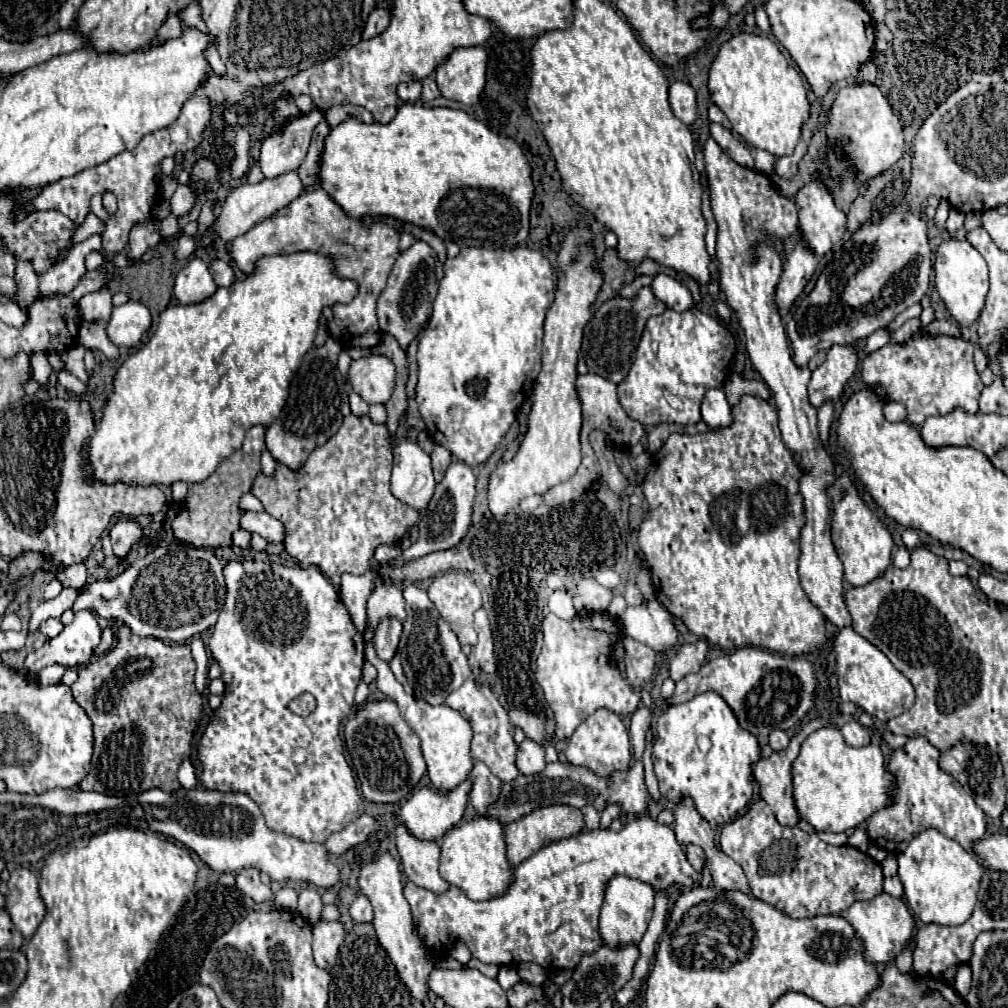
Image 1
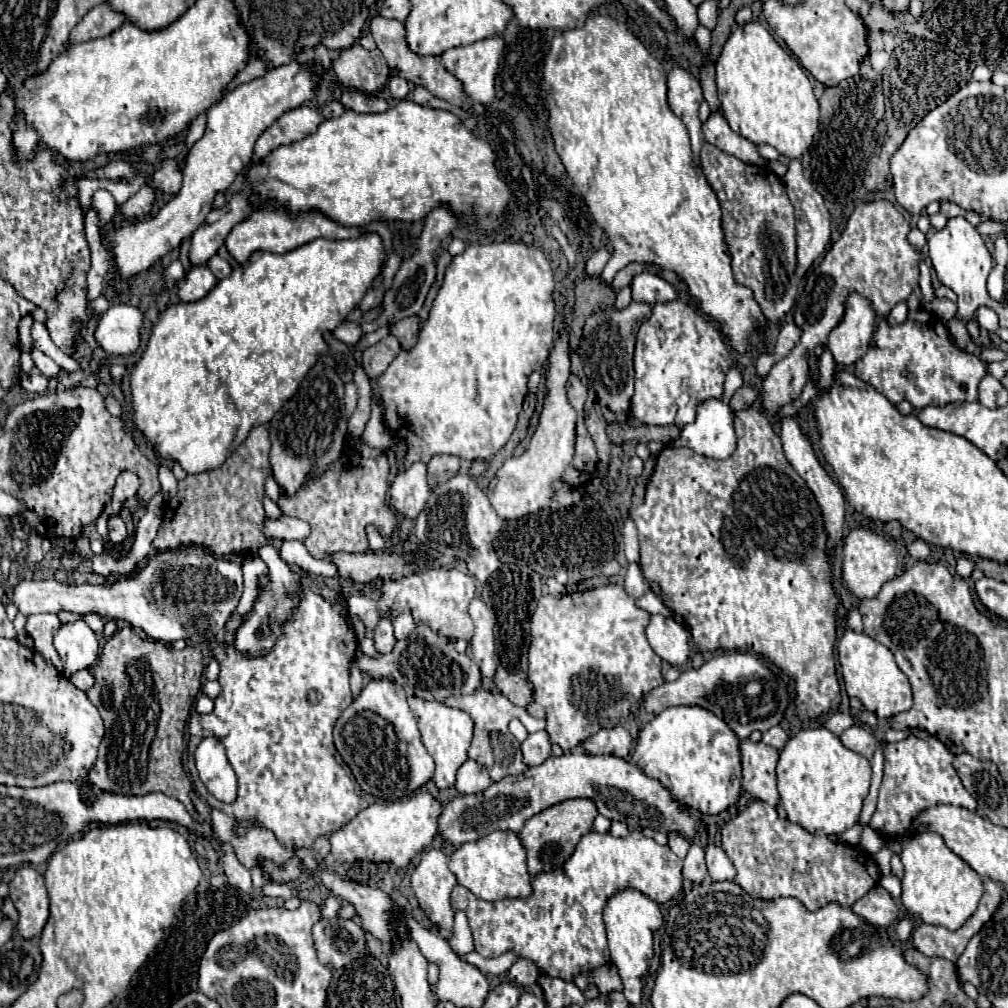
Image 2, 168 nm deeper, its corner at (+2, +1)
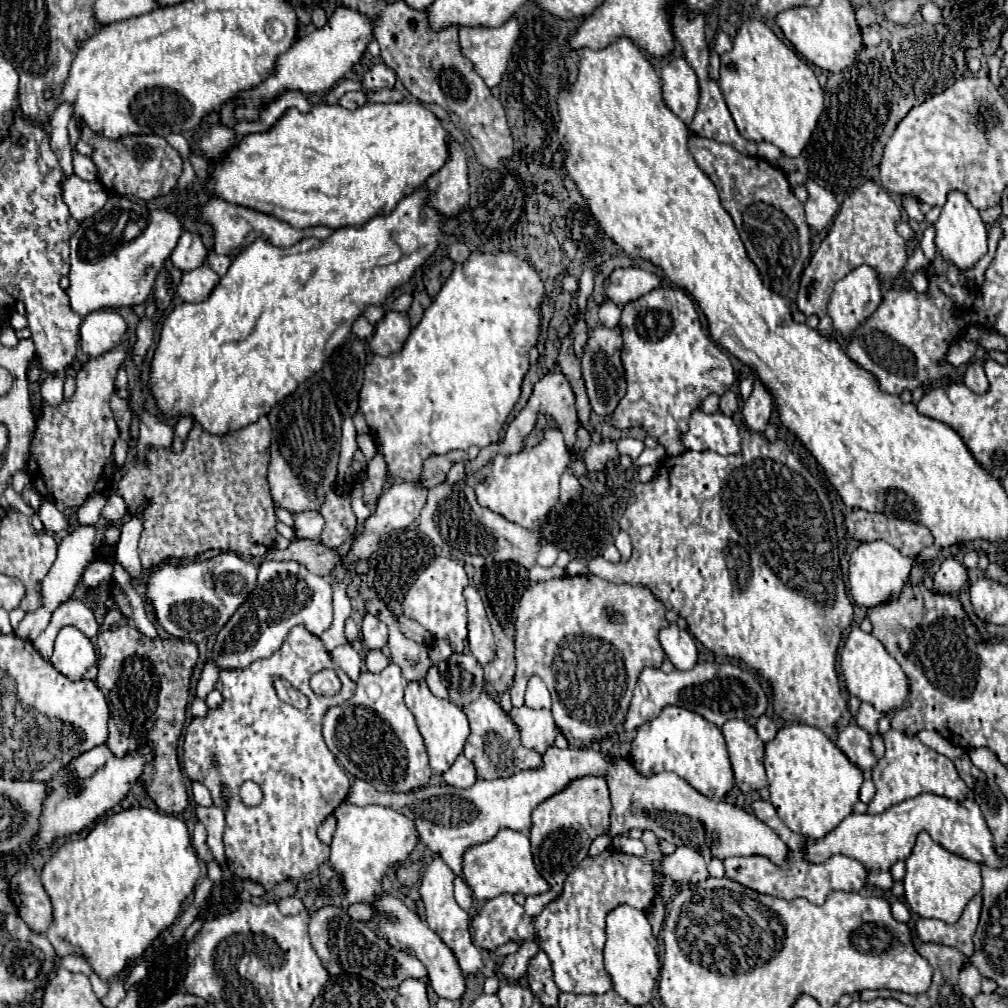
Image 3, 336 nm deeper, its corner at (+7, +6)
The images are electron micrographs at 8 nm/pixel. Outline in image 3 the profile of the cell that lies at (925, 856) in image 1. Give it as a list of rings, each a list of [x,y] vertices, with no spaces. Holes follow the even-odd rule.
[[[926,831],[918,835],[916,845],[906,859],[906,875],[902,883],[904,899],[914,913],[926,919],[940,919],[944,923],[956,923],[966,903],[982,889],[980,865],[946,851],[940,843],[932,841]]]

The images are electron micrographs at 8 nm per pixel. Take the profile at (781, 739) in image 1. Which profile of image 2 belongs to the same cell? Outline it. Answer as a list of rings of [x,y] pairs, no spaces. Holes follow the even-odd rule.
[[[773,726],[773,728],[763,732],[763,742],[773,746],[773,748],[777,748],[777,750],[781,750],[787,740],[789,740],[789,736],[785,734],[785,730],[781,726]]]

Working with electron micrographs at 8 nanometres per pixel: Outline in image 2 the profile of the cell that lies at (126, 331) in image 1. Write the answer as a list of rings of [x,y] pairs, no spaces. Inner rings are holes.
[[[113,304],[101,314],[95,340],[111,356],[129,356],[139,348],[139,330],[143,326],[143,314],[129,304]]]

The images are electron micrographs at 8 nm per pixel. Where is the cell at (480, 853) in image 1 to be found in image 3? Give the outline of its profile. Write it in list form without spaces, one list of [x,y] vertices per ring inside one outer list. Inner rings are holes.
[[[500,829],[490,841],[468,847],[462,855],[462,875],[478,901],[492,899],[502,893],[522,893],[528,897],[548,891],[548,883],[540,877],[540,873],[536,873],[528,835],[514,829]]]

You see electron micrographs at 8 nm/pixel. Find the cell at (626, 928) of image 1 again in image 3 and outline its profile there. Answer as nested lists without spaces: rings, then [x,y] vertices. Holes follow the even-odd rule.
[[[618,905],[616,909],[612,909],[608,913],[604,965],[612,977],[614,991],[634,1007],[646,1005],[656,987],[658,973],[660,973],[656,949],[658,949],[658,941],[652,935],[652,927],[650,927],[650,921],[644,911],[640,911],[632,905]]]

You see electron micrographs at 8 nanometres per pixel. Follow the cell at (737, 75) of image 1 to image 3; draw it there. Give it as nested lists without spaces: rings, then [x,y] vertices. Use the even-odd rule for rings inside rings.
[[[758,19],[744,21],[732,49],[720,55],[718,85],[738,133],[756,143],[768,141],[788,157],[798,157],[806,147],[824,109],[824,91],[808,63]]]

